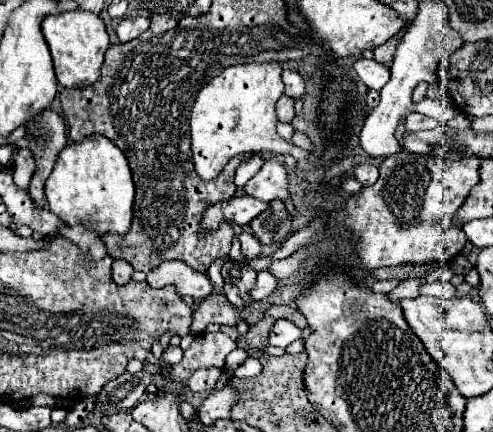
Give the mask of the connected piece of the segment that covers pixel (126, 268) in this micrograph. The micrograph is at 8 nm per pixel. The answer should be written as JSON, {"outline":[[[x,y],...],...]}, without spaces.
{"outline":[[[123,260],[113,262],[113,282],[115,284],[119,284],[119,286],[127,284],[131,280],[131,274],[133,274],[133,268],[127,262],[123,262]]]}

